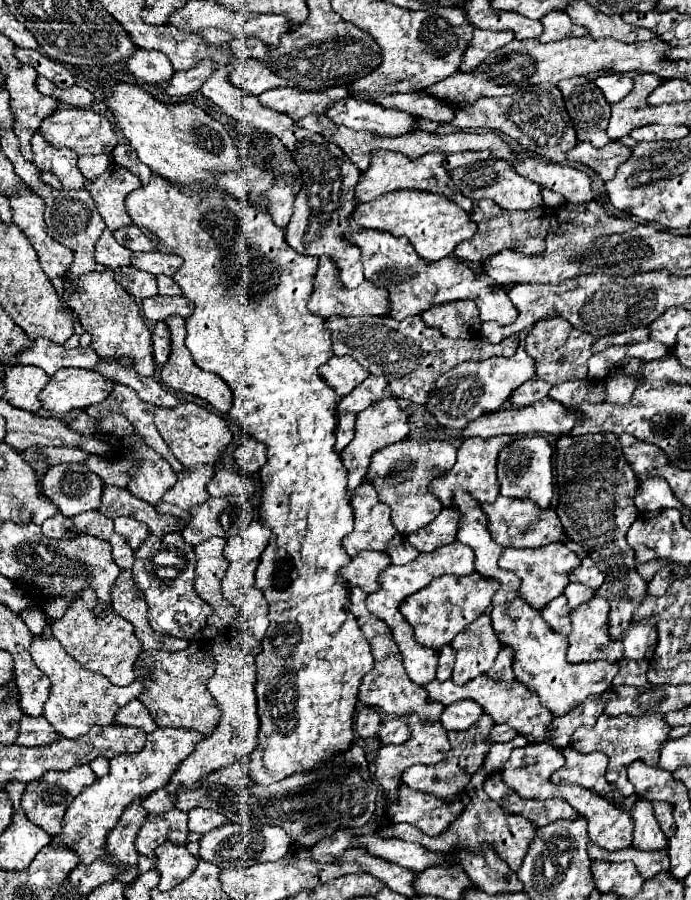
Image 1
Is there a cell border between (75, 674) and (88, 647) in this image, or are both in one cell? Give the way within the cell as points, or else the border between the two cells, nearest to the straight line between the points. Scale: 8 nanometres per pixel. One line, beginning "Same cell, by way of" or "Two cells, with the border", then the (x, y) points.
Two cells, with the border (53, 638), (61, 643), (65, 651), (83, 669), (104, 675), (113, 685), (129, 685), (129, 683), (135, 680), (137, 675)

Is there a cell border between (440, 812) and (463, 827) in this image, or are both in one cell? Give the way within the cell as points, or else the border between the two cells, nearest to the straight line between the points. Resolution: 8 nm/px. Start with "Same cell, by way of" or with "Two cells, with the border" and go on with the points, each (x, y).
Two cells, with the border (417, 827), (423, 833), (430, 836), (439, 835), (439, 833), (448, 829), (451, 823), (454, 823), (462, 815), (469, 798)

